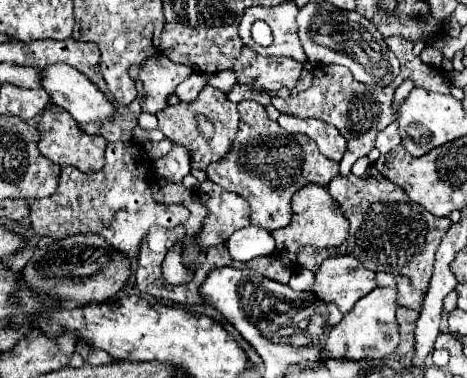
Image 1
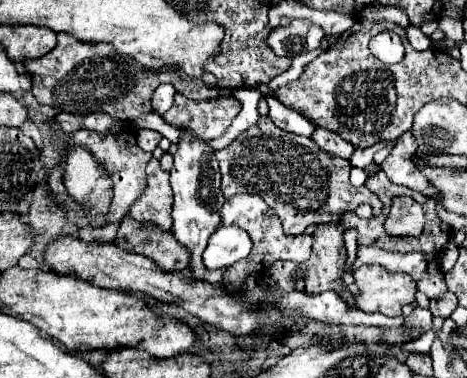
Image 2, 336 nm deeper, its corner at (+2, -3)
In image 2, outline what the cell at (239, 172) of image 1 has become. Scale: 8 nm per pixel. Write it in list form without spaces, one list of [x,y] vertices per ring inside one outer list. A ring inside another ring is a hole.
[[[261,116],[259,122],[245,130],[241,136],[237,136],[231,146],[215,152],[215,158],[219,160],[219,170],[221,170],[221,192],[225,198],[230,198],[233,194],[259,194],[281,218],[283,228],[287,234],[303,234],[307,228],[313,228],[323,222],[339,222],[339,214],[347,210],[357,210],[361,204],[369,204],[373,208],[373,218],[383,214],[383,202],[379,200],[377,194],[373,194],[365,186],[351,186],[349,182],[349,162],[343,158],[333,158],[327,156],[315,142],[307,136],[297,136],[291,132],[285,132],[277,128],[269,116]]]

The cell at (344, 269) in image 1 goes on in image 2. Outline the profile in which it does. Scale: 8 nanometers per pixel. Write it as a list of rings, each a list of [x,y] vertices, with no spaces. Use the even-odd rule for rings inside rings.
[[[365,264],[353,272],[353,278],[355,278],[355,284],[359,288],[359,294],[355,294],[353,298],[355,298],[357,308],[363,312],[379,312],[385,316],[401,316],[403,304],[413,302],[415,282],[411,282],[411,278],[407,278],[407,274],[387,274],[387,270],[383,270],[383,266]]]

